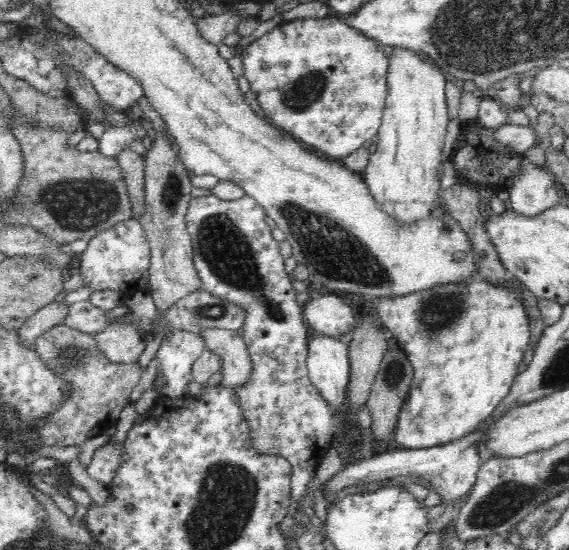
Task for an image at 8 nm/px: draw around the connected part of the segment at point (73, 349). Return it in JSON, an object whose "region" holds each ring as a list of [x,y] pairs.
{"region":[[[64,323],[57,324],[35,338],[40,359],[52,367],[64,381],[72,383],[71,398],[40,426],[42,445],[72,446],[90,437],[106,433],[114,426],[123,408],[130,404],[130,394],[140,380],[138,363],[110,362],[97,347],[93,335],[78,332]]]}

